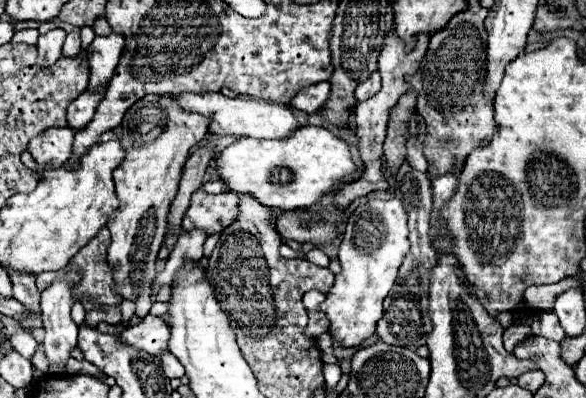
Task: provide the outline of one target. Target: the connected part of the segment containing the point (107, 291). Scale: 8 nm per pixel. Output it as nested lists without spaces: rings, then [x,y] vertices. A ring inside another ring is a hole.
[[[104,227],[98,237],[94,237],[88,245],[84,245],[78,255],[70,261],[70,265],[56,273],[40,273],[36,277],[38,289],[46,289],[54,277],[68,273],[70,269],[78,269],[82,275],[82,281],[74,289],[76,297],[92,295],[96,301],[104,305],[120,305],[122,297],[114,291],[114,279],[112,279],[112,267],[106,263],[106,249],[110,245],[110,233],[108,227]]]

